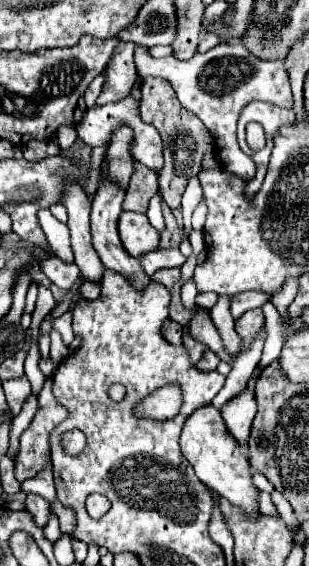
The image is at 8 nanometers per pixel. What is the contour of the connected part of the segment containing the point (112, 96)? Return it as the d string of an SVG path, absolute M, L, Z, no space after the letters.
M120 42L114 50L114 56L110 64L106 66L108 80L104 84L102 94L98 96L96 104L108 104L108 102L118 102L128 96L132 86L138 80L136 68L134 68L134 48L136 44L132 42Z

